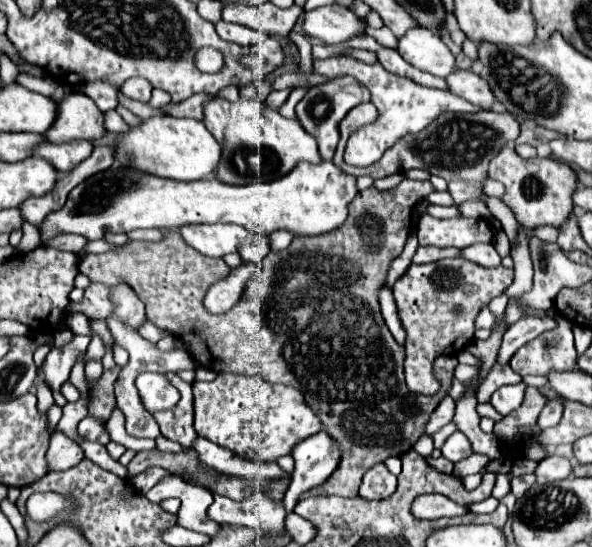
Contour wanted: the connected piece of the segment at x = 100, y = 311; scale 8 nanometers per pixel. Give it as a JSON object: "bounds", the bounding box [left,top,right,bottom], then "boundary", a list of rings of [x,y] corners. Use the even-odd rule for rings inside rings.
{"bounds":[74,179,458,500],"boundary":[[[404,179],[390,191],[378,191],[374,187],[358,191],[350,203],[350,215],[342,227],[316,237],[294,237],[288,249],[270,251],[264,257],[258,275],[252,275],[246,281],[238,303],[230,311],[220,315],[206,311],[202,297],[206,295],[210,285],[228,275],[228,265],[222,259],[206,257],[194,251],[184,243],[178,229],[160,229],[162,239],[154,243],[130,241],[110,253],[88,253],[80,263],[80,273],[98,283],[90,283],[86,287],[84,299],[74,305],[74,309],[84,313],[86,317],[108,317],[114,309],[110,301],[112,287],[108,285],[118,285],[124,279],[136,291],[140,301],[146,303],[146,319],[180,339],[188,347],[188,353],[196,363],[202,363],[206,369],[212,369],[216,373],[258,375],[268,383],[282,383],[298,389],[304,395],[306,405],[322,419],[324,431],[336,441],[340,449],[340,463],[330,479],[326,479],[326,483],[322,483],[320,487],[303,493],[299,500],[321,495],[356,497],[362,475],[374,463],[386,461],[392,455],[402,455],[412,449],[412,445],[424,433],[430,413],[446,397],[454,367],[458,365],[458,359],[454,355],[438,357],[433,368],[434,376],[440,383],[440,391],[432,397],[420,397],[418,393],[412,393],[404,383],[404,347],[390,337],[378,305],[378,291],[380,287],[384,287],[386,271],[404,249],[410,227],[410,211],[432,191],[434,187],[430,185],[430,181],[412,179]],[[348,361],[352,361],[350,371],[354,369],[352,381],[346,373]]]}

